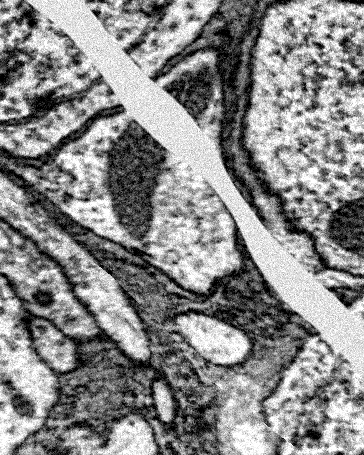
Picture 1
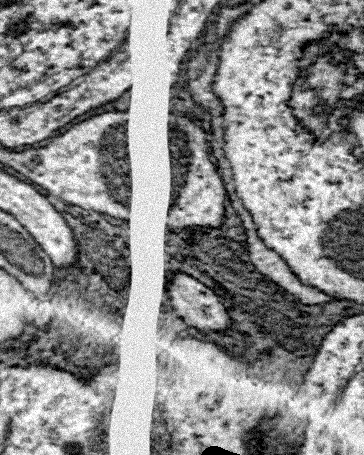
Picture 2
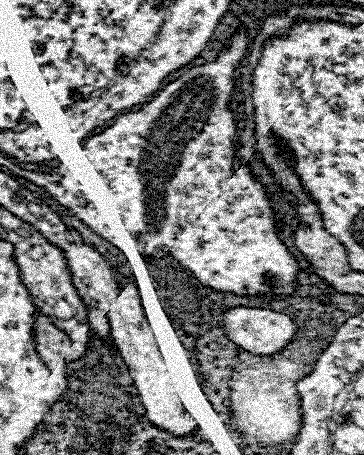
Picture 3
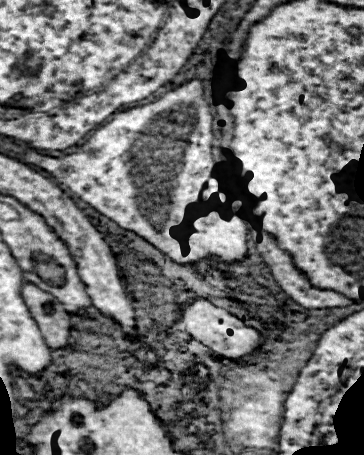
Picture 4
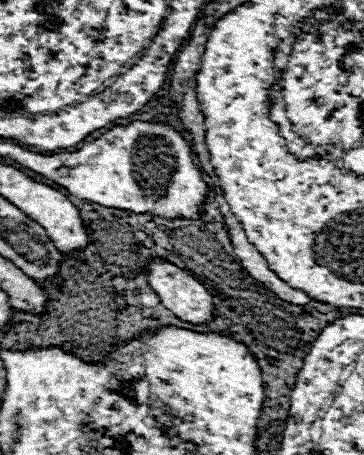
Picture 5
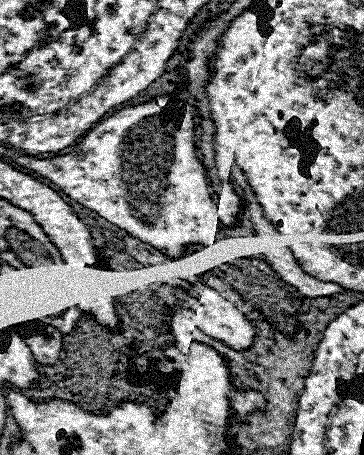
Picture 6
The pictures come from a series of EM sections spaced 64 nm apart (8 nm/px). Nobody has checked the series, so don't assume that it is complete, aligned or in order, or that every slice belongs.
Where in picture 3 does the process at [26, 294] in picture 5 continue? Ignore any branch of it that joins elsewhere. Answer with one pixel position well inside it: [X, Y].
[58, 351]

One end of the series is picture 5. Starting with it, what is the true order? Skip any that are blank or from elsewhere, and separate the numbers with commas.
5, 2, 6, 4, 1, 3

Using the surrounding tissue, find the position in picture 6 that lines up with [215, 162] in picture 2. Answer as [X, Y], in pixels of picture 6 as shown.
[195, 161]

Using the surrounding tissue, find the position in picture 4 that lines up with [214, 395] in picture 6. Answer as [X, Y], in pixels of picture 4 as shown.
[204, 392]

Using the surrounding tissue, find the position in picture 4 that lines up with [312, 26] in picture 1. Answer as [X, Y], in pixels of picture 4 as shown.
[312, 40]

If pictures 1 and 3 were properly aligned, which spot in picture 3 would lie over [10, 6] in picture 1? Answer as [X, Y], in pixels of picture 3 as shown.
[36, 0]

